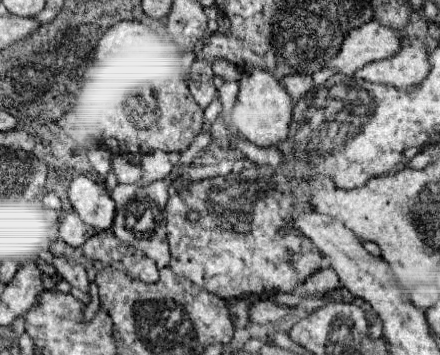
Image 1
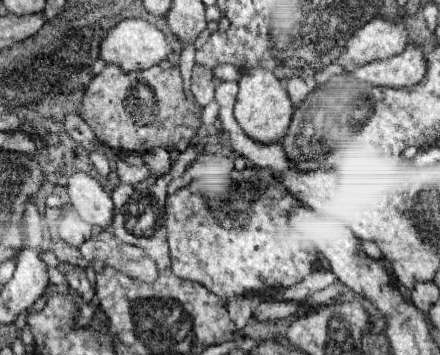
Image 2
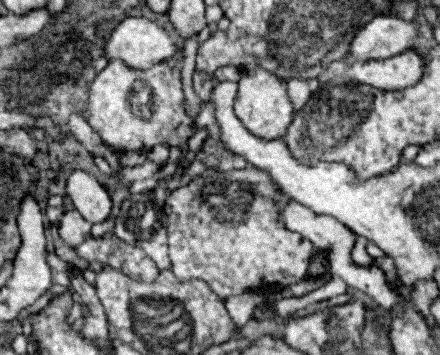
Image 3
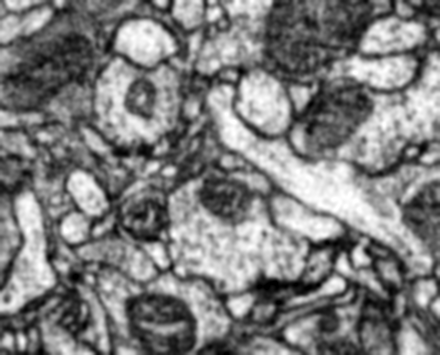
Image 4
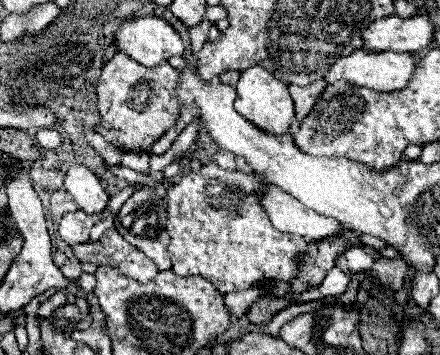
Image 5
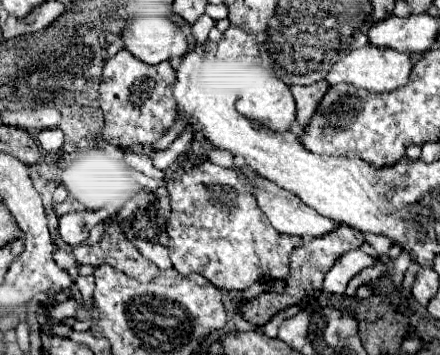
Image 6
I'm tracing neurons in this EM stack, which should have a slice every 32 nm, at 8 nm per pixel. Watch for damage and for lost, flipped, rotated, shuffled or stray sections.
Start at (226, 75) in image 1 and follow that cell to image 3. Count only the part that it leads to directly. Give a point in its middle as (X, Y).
(225, 74)

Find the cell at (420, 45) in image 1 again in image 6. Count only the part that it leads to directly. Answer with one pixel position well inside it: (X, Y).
(377, 70)

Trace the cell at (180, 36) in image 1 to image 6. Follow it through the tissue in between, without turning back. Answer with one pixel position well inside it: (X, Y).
(191, 1)

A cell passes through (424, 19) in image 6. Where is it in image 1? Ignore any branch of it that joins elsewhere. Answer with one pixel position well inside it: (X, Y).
(372, 42)

